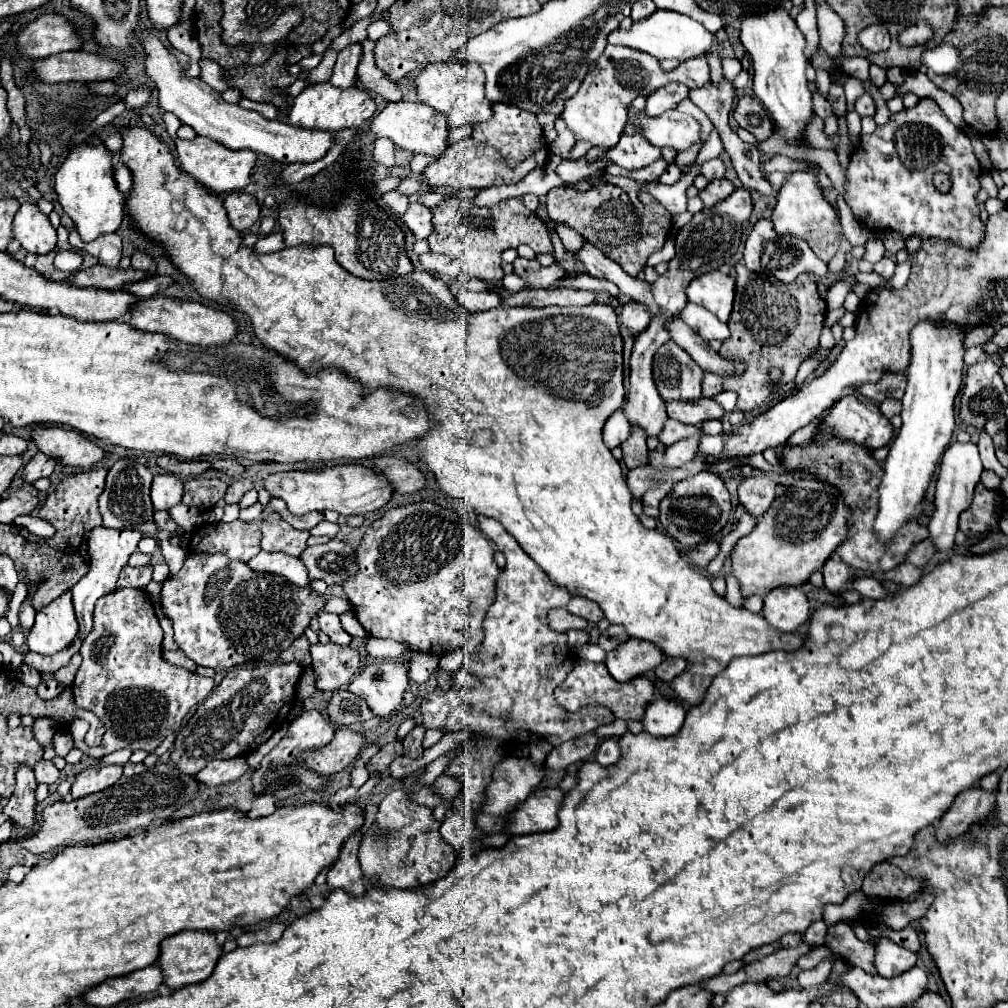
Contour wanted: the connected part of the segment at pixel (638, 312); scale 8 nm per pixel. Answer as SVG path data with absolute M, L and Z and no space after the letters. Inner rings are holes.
M627 302L621 310L621 324L631 330L633 334L639 334L647 328L647 324L651 322L651 312L647 310L647 306L643 306L641 302Z

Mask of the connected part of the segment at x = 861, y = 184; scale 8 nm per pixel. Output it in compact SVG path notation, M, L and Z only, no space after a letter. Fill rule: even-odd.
M921 98L911 110L891 114L889 124L879 126L871 136L861 136L861 144L851 154L851 164L845 172L845 192L843 198L853 210L855 218L869 230L893 230L907 238L937 238L951 240L955 246L973 248L985 236L985 226L979 220L977 192L979 192L981 166L973 154L969 136L957 128L931 98ZM935 172L945 172L951 176L951 190L941 194L935 190L931 178Z

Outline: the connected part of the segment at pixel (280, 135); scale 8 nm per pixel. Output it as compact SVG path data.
M153 30L141 32L139 42L145 50L145 74L155 84L155 90L159 94L159 106L165 112L175 114L183 124L191 126L199 136L213 138L215 142L221 142L231 150L249 148L283 164L321 160L327 154L327 150L333 146L333 134L329 132L291 126L283 120L269 120L259 112L251 112L237 104L225 102L221 94L211 86L207 86L201 78L187 78L179 60L171 54L171 50L159 40L159 36Z

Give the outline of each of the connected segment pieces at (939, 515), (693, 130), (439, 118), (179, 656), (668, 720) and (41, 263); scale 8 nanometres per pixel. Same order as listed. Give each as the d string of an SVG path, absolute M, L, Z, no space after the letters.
M953 442L953 444L949 444L949 448L945 450L945 454L941 458L939 478L937 478L937 488L935 488L935 512L933 512L933 518L931 518L931 524L929 524L929 538L933 538L939 552L945 552L955 544L959 514L963 510L967 510L967 506L971 506L973 490L979 482L981 472L983 472L981 458L979 458L977 446L973 442L967 442L967 444Z
M667 110L659 118L647 118L643 112L629 118L631 124L641 126L641 134L657 148L671 146L677 152L687 150L691 144L701 142L699 124L691 116L677 110Z
M405 100L389 102L379 114L375 114L375 118L371 122L371 132L375 136L389 138L395 146L399 146L411 154L441 156L449 146L449 142L447 142L449 128L447 128L445 116L421 102L405 102Z
M177 650L177 652L163 652L163 658L167 662L171 662L171 664L175 664L175 666L183 666L187 670L195 670L195 664L181 650Z
M655 700L647 706L647 714L643 726L649 734L665 738L679 732L685 720L685 708L675 700Z
M53 250L53 252L47 254L47 256L37 256L37 254L31 256L31 254L27 254L27 256L25 256L25 264L27 264L29 268L33 266L33 268L35 268L41 276L45 276L47 280L63 280L65 274L53 266L55 254L57 254L57 250Z

